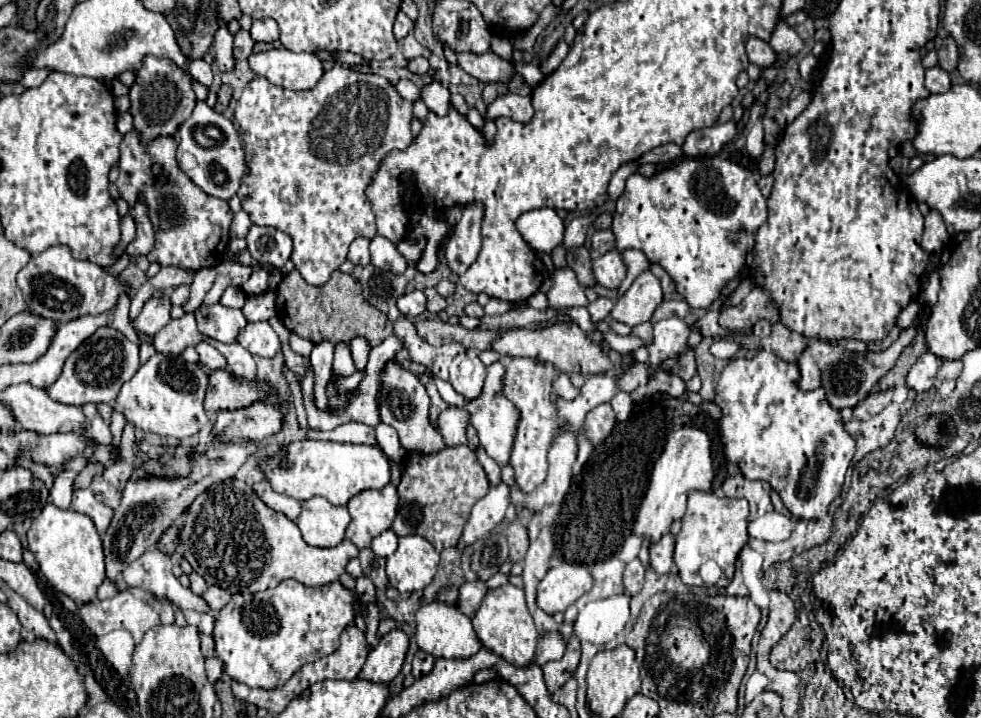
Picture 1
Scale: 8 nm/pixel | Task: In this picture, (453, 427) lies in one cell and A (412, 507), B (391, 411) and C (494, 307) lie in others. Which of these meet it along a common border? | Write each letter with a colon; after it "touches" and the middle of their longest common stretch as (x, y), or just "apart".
A: touches (456, 444)
B: touches (441, 435)
C: apart

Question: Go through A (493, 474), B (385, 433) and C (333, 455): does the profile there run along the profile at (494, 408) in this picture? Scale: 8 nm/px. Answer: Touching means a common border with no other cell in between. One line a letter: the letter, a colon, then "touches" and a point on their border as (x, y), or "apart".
A: touches (491, 457)
B: apart
C: apart

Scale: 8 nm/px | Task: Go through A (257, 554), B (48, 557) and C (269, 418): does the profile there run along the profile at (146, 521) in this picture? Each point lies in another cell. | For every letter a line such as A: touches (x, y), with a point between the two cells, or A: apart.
A: touches (205, 490)
B: touches (103, 556)
C: touches (236, 440)

